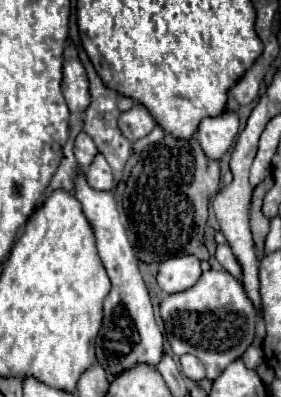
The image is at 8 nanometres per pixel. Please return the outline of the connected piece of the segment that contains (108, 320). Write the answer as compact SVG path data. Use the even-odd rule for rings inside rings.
M79 178L75 184L75 196L83 204L83 212L95 230L97 252L113 284L109 296L105 298L105 318L97 336L97 362L107 370L109 376L117 376L117 372L139 362L155 366L163 354L163 336L155 324L149 292L141 278L135 252L127 242L127 234L117 212L113 194L93 190L85 182L85 178Z

